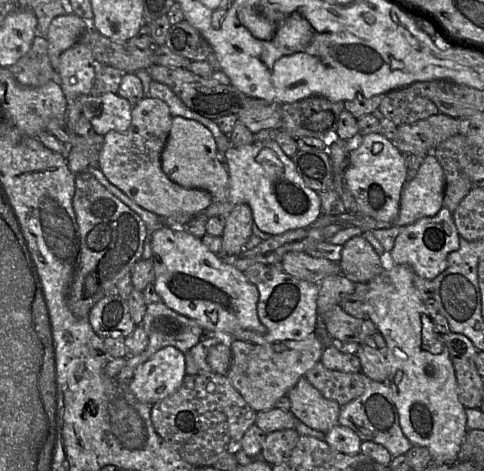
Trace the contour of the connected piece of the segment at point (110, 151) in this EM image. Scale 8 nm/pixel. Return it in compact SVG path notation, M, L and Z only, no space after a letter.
M144 97L132 109L132 121L124 132L109 131L104 135L104 143L99 155L99 169L106 178L134 200L141 207L160 217L169 217L174 214L201 214L214 202L212 195L201 189L182 187L171 181L161 167L161 153L167 142L172 126L173 116L169 106L162 100Z

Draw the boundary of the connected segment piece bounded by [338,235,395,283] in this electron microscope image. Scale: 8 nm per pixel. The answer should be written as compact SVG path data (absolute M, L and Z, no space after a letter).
M363 235L348 240L338 262L340 272L354 283L368 283L389 270L393 263L379 256Z

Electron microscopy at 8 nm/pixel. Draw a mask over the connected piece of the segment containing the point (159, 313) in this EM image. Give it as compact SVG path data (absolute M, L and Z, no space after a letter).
M162 301L147 306L147 310L139 326L141 326L147 333L149 343L143 353L127 358L126 365L115 377L115 379L120 383L128 383L128 381L130 381L134 376L135 371L158 350L164 347L173 346L183 353L187 352L202 339L204 331L196 321L175 312Z

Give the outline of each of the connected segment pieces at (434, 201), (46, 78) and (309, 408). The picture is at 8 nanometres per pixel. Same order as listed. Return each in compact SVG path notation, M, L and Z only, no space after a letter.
M428 153L414 178L407 181L400 200L400 212L393 221L400 227L420 218L432 217L443 207L445 175L433 153Z
M37 34L29 51L9 70L17 82L26 87L40 87L56 79L48 55L47 39Z
M305 377L286 396L291 402L290 413L306 426L326 433L339 424L341 405L324 397Z

